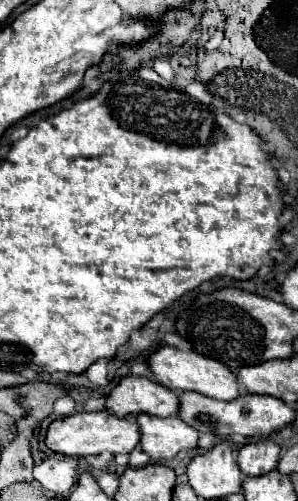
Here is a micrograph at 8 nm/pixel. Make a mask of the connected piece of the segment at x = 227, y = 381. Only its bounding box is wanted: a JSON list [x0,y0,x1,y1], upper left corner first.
[148,345,242,401]

